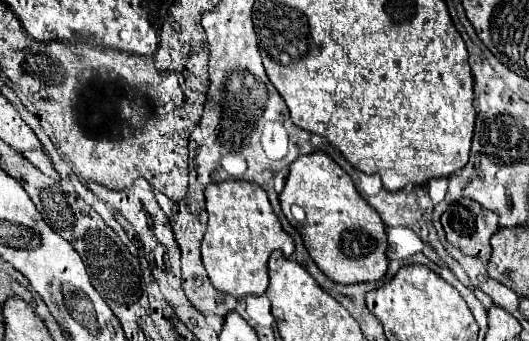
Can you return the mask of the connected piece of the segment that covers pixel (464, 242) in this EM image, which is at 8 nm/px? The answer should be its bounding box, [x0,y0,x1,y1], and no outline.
[441,198,499,264]

